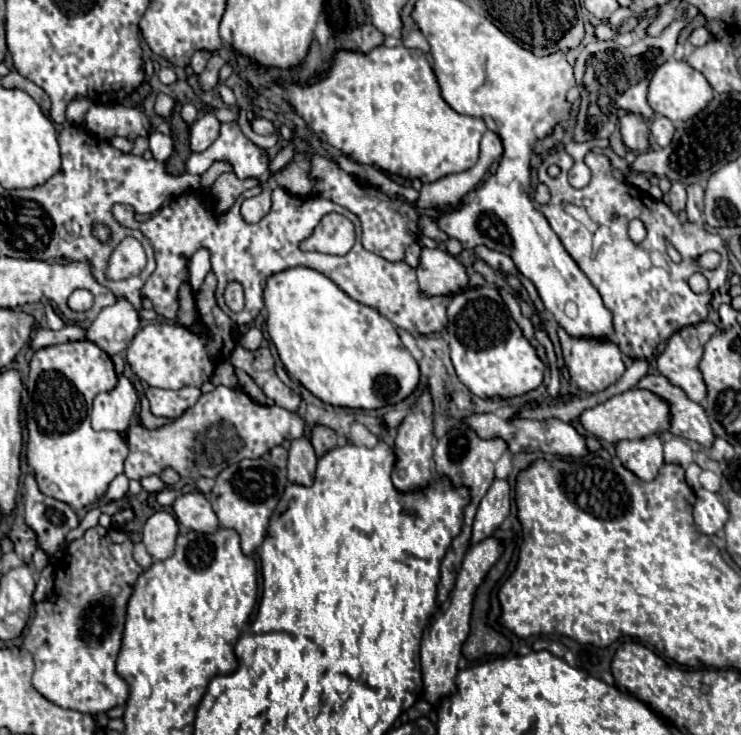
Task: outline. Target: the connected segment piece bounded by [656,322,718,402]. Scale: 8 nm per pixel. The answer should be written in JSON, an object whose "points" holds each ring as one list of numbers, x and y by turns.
{"points":[[700,322,700,324,694,324,694,326,686,326,682,330,678,330,676,334,670,336,668,344,666,344,666,350,658,356,656,360,656,366,658,366,658,372,670,380,670,384,678,386,680,390,686,392,686,396,694,402,702,402,706,398,706,384,702,380,702,374,698,370,698,362,702,358,702,348,704,344,708,342,708,338,712,334,716,334,718,328,712,324,712,322]]}

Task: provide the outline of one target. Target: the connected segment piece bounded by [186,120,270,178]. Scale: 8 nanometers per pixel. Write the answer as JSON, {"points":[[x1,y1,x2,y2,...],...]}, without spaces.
{"points":[[236,120,220,124,216,142,206,152,192,154,186,162,186,172,200,176,218,160,230,162,238,178,260,178,268,172,270,164,266,150,250,142]]}

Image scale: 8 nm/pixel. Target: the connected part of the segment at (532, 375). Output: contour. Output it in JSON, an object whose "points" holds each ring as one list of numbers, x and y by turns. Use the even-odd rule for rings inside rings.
{"points":[[478,286,478,288,466,288,452,296,448,304,448,342,450,342,450,356,458,374,458,380,468,386,468,390,480,398,514,398,522,396,542,384,544,378,544,362,538,358,536,348,532,342,522,334,520,326,512,318,508,306,504,304,504,298,500,296,498,288,492,286]]}

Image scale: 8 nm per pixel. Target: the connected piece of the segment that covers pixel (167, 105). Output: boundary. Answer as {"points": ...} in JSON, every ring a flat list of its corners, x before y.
{"points":[[158,94,154,108,156,108,156,112,160,116,170,116,172,114,172,108,174,108,174,100,168,94]]}

